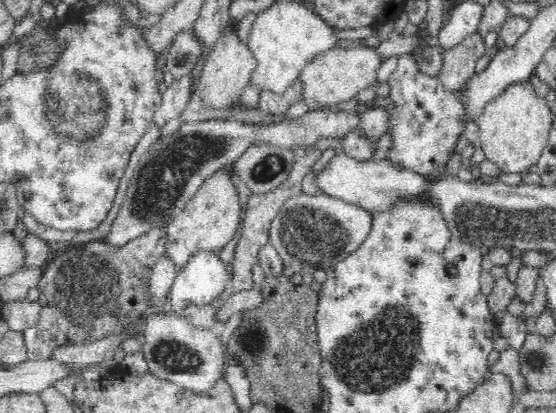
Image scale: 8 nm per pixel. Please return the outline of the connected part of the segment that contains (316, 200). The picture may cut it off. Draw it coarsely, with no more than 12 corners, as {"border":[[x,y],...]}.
{"border":[[325,193],[289,196],[269,243],[287,268],[344,260],[371,215]]}

